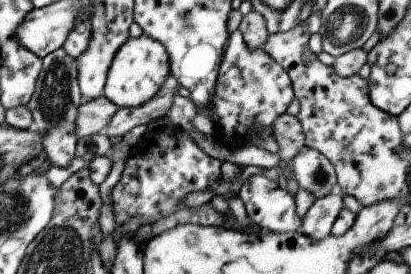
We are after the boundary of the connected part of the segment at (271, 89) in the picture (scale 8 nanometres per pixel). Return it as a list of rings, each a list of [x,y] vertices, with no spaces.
[[[237,29],[229,36],[216,80],[216,92],[210,106],[197,108],[198,112],[209,117],[216,128],[216,136],[223,145],[231,147],[232,152],[245,146],[258,146],[270,153],[278,152],[279,146],[274,138],[273,124],[276,118],[286,114],[285,110],[294,100],[295,94],[286,69],[280,66],[266,52],[250,50]]]

